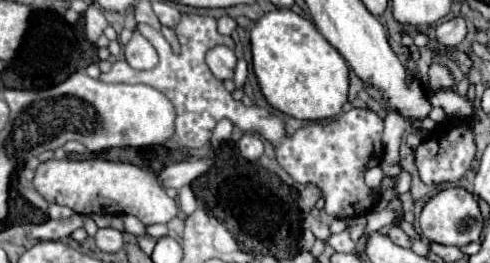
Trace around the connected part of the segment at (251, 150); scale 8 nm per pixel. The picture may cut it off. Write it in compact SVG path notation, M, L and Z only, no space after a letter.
M245 133L237 142L240 154L248 161L257 161L264 153L262 139L254 133Z

